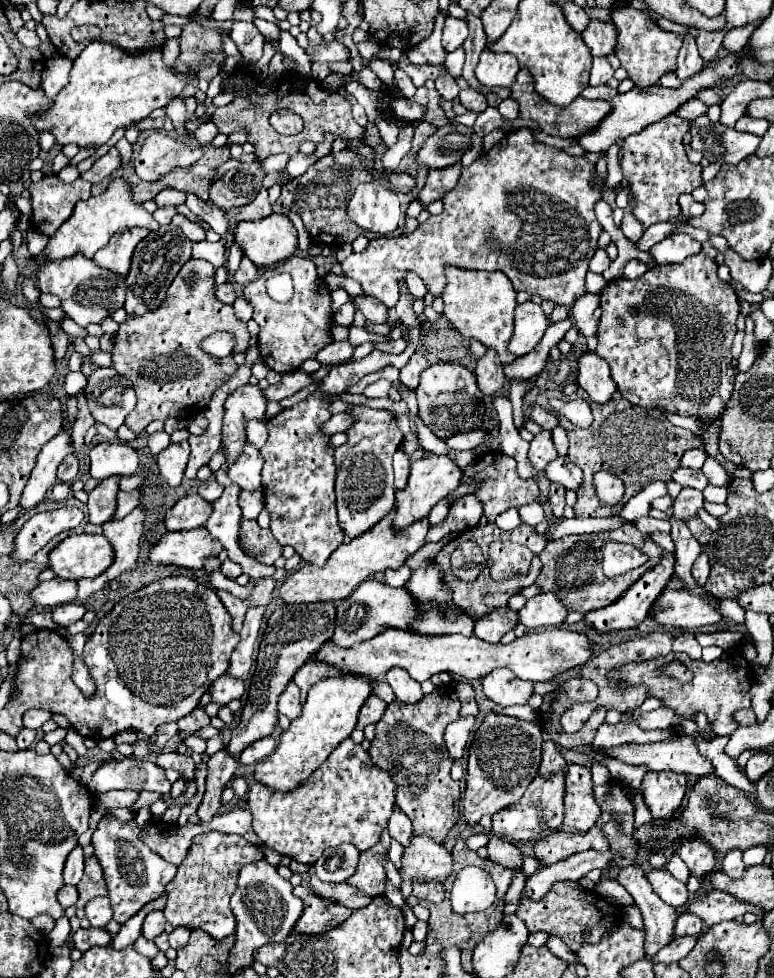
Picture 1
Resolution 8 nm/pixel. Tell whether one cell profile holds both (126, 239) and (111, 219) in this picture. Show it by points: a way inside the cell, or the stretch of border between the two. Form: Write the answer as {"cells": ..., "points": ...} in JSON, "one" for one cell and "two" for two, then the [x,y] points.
{"cells":"two","points":[[93,259],[97,250],[106,246],[111,236],[119,233],[122,229],[141,227],[150,231]]}

